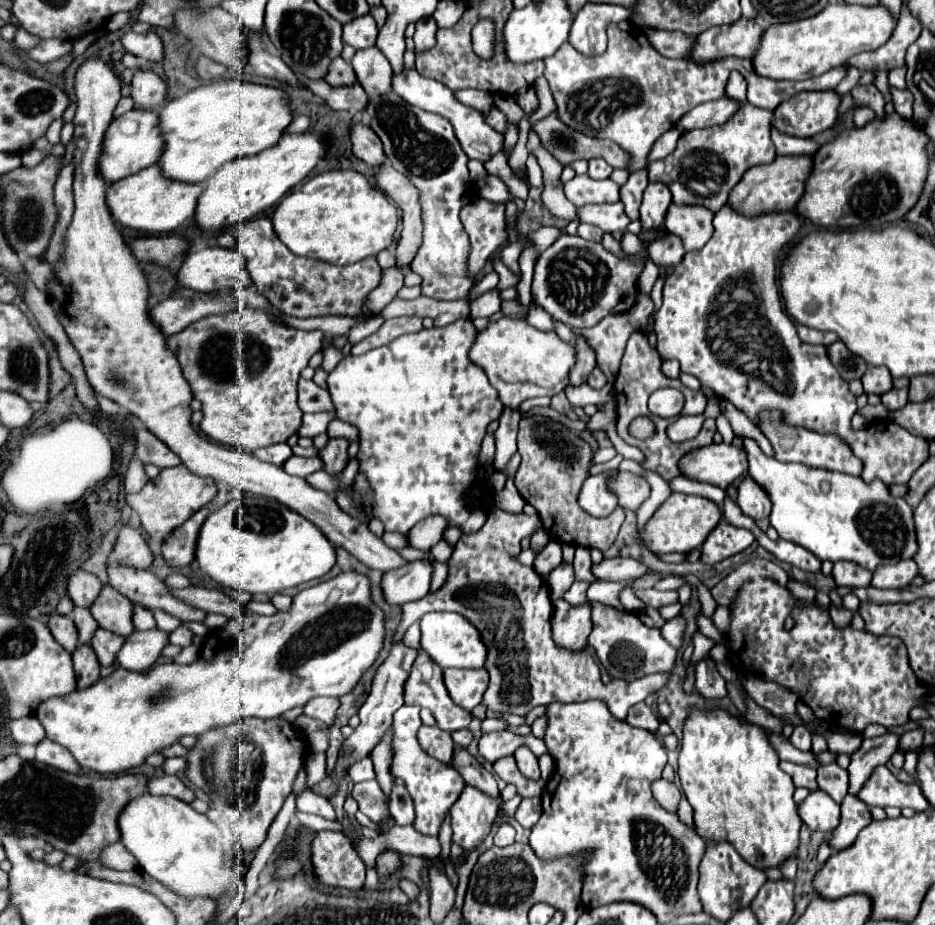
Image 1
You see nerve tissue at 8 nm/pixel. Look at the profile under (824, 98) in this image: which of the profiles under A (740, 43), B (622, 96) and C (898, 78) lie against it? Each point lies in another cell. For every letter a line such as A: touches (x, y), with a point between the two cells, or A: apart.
A: apart
B: touches (801, 91)
C: apart

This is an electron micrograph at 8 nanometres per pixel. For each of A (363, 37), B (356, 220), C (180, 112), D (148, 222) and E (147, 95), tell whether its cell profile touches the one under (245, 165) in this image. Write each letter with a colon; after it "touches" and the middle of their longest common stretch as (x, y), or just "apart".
A: apart
B: touches (289, 192)
C: touches (245, 155)
D: touches (197, 199)
E: apart

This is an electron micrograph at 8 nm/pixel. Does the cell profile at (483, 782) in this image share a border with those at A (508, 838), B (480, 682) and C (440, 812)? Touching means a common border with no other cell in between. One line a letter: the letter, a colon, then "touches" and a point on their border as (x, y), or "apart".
A: apart
B: apart
C: touches (458, 773)

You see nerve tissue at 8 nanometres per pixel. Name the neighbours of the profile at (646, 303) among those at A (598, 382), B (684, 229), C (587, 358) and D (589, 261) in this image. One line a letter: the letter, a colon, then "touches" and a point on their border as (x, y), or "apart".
A: touches (604, 373)
B: apart
C: touches (591, 346)
D: touches (611, 314)

